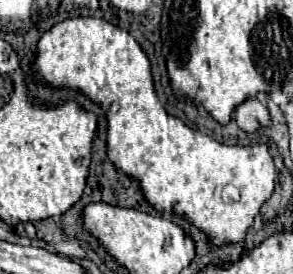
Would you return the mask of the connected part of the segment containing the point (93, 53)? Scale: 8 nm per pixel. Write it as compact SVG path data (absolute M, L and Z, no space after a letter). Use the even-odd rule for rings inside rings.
M99 17L65 19L41 35L39 55L33 63L33 71L41 83L49 83L53 87L81 89L89 99L97 101L105 109L109 109L111 103L119 105L119 111L109 115L109 159L115 163L117 169L141 181L145 199L155 209L185 215L193 221L195 227L203 229L215 245L245 239L245 233L253 225L255 215L259 213L261 205L271 197L275 187L275 163L269 153L269 147L265 143L249 147L229 147L211 139L205 133L187 127L179 117L169 115L155 93L149 55L129 31Z

